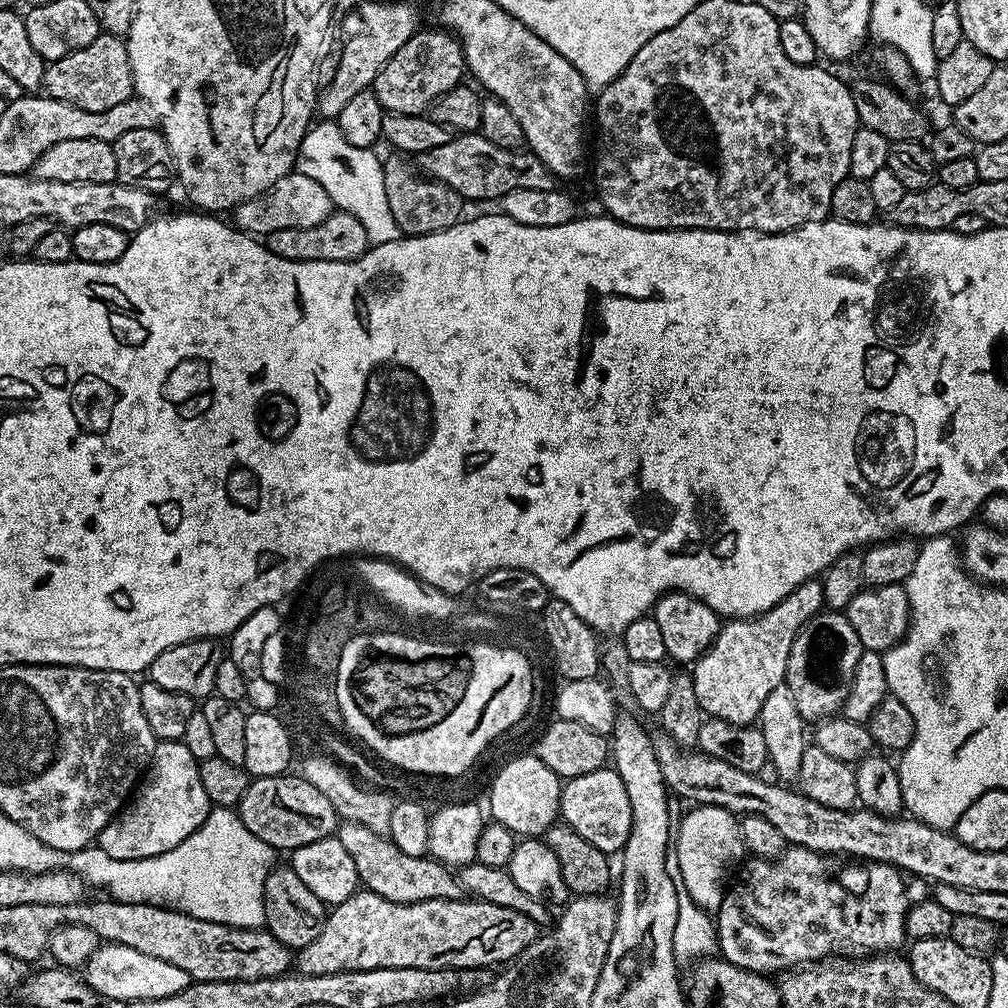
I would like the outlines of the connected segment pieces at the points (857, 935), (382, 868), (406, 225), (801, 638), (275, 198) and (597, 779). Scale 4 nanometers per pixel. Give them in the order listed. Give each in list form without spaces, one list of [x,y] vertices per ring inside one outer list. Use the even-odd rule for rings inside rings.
[[[797,844],[785,847],[779,856],[771,860],[761,860],[759,858],[745,859],[738,869],[738,875],[729,883],[725,891],[722,898],[722,906],[714,913],[719,955],[742,970],[750,970],[751,972],[761,974],[773,974],[772,972],[784,974],[789,970],[799,969],[801,966],[827,961],[829,958],[867,958],[873,954],[895,953],[899,949],[896,947],[902,942],[905,943],[906,940],[904,927],[906,926],[906,918],[908,917],[910,907],[908,892],[904,889],[905,877],[900,869],[895,868],[892,864],[848,862],[848,865],[837,876],[832,876],[832,868],[828,865],[828,860],[829,857],[827,855],[815,852],[809,848],[803,848]]]
[[[344,822],[339,825],[338,838],[350,853],[354,867],[358,870],[361,885],[367,891],[378,894],[390,902],[413,904],[427,900],[458,900],[462,889],[453,869],[428,856],[402,854],[398,846],[387,835],[370,830],[365,824]]]
[[[392,154],[389,160],[383,161],[383,165],[386,202],[390,202],[390,214],[394,214],[394,222],[398,222],[404,236],[438,234],[460,223],[465,215],[466,201],[457,192],[450,190],[450,186],[417,172],[415,163],[410,162],[404,154]]]
[[[822,610],[798,630],[794,646],[790,646],[786,689],[790,702],[798,708],[805,722],[821,722],[835,717],[843,709],[844,699],[852,685],[860,655],[866,651],[860,644],[854,626],[840,610]]]
[[[293,170],[282,178],[278,178],[278,182],[270,186],[270,190],[236,205],[234,224],[242,232],[257,238],[266,238],[274,234],[274,230],[294,230],[306,226],[318,226],[318,222],[326,219],[332,211],[334,211],[334,205],[330,194],[326,194],[326,190],[322,190],[322,186],[314,182],[314,178],[306,178],[306,174]]]
[[[605,766],[594,770],[594,774],[582,774],[567,781],[560,790],[560,816],[563,823],[582,834],[586,842],[598,846],[598,850],[619,853],[632,827],[632,811],[630,798],[626,798],[626,786],[622,786],[615,767]]]

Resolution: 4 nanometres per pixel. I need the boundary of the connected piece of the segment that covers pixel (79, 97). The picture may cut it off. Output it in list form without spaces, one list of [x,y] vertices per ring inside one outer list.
[[[101,34],[90,42],[90,46],[82,46],[82,50],[74,50],[74,54],[66,54],[66,58],[51,61],[44,70],[43,95],[70,102],[82,110],[110,110],[110,106],[118,106],[122,102],[133,99],[132,71],[130,70],[130,54],[128,45],[121,37]]]

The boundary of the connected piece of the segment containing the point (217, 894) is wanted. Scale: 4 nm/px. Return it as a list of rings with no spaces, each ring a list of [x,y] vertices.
[[[213,807],[208,813],[206,822],[186,842],[174,846],[166,854],[158,854],[154,858],[141,860],[119,860],[110,858],[106,850],[99,846],[89,846],[77,852],[63,853],[63,867],[69,872],[83,878],[85,885],[105,888],[107,895],[113,900],[125,900],[135,904],[159,904],[175,908],[187,916],[202,918],[206,922],[218,922],[231,928],[264,928],[264,883],[274,867],[274,849],[262,842],[262,838],[254,838],[250,830],[240,820],[239,811],[230,808]]]

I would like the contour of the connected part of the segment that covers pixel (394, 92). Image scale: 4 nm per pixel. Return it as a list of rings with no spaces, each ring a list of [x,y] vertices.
[[[428,28],[425,32],[417,30],[378,70],[371,90],[385,112],[425,115],[433,102],[457,88],[465,79],[464,51],[459,40],[451,32],[436,28]]]

